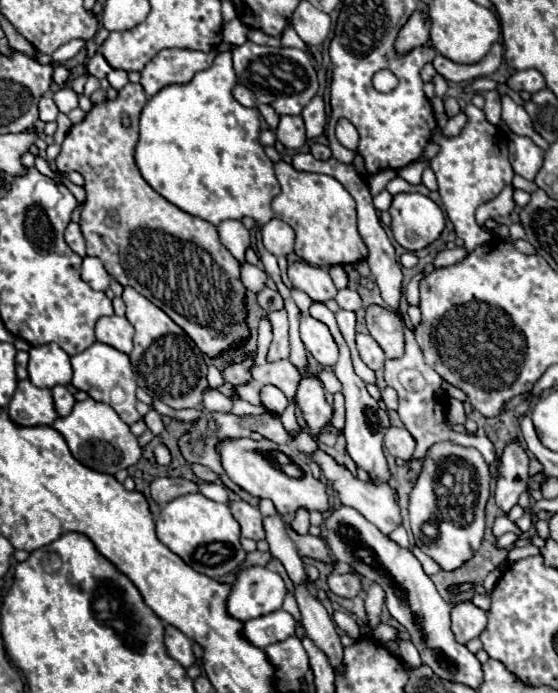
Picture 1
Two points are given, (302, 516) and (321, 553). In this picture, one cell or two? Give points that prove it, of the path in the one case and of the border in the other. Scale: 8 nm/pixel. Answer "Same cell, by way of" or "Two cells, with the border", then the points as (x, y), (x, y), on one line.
Two cells, with the border (290, 526), (295, 532), (298, 532), (300, 535), (310, 533)

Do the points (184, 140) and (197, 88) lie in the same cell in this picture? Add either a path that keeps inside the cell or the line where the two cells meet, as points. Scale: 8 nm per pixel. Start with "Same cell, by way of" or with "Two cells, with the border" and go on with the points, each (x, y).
Same cell, by way of (182, 123), (205, 94)

